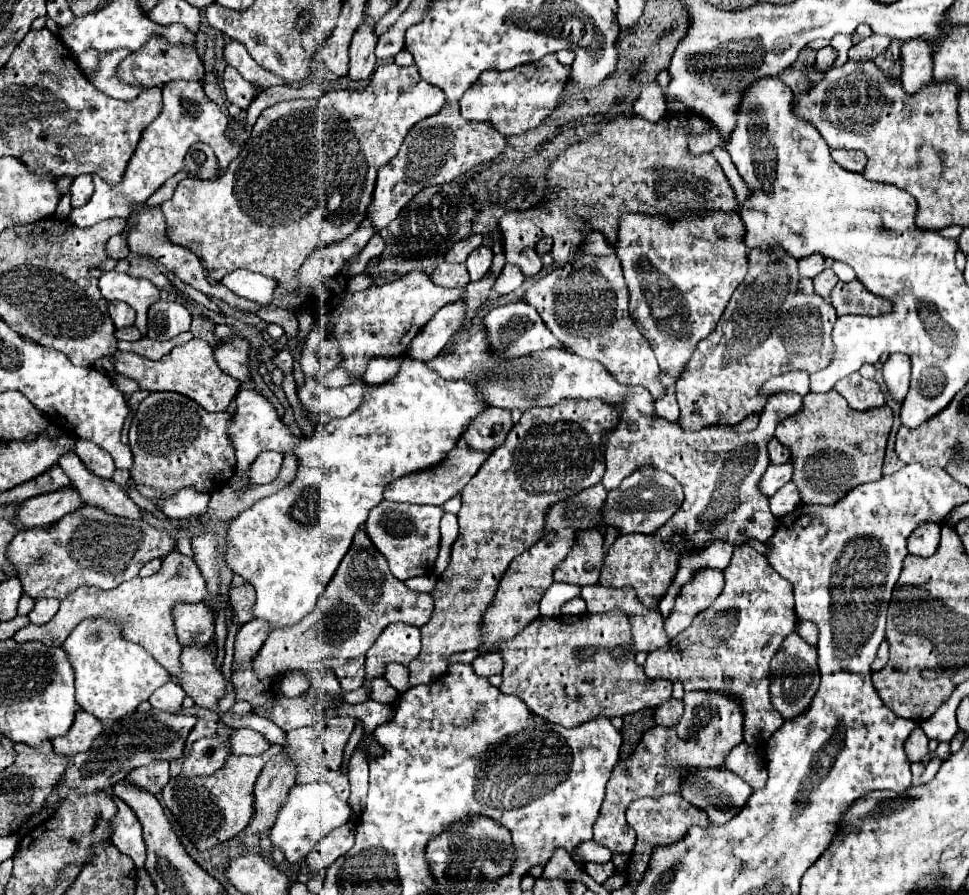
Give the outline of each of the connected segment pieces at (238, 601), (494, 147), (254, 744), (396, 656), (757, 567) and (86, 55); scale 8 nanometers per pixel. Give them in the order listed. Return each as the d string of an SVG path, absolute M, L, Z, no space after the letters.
M244 582L242 586L236 586L230 590L230 606L234 612L234 622L238 626L244 626L252 620L252 604L254 604L254 586Z
M446 102L444 108L432 118L424 118L418 126L412 126L410 134L404 138L400 152L382 170L378 170L378 180L366 220L378 232L386 228L398 212L424 188L452 182L466 170L496 158L506 146L506 138L496 130L490 130L486 122L466 122L460 116L458 102Z
M248 728L230 730L224 736L228 738L230 754L262 754L270 746L270 742L264 740L262 734Z
M392 622L378 636L374 646L366 652L366 680L364 684L346 694L348 704L364 702L370 694L370 682L374 678L384 678L388 664L408 666L420 652L420 628L408 626L406 622Z
M740 546L724 572L724 590L690 628L670 644L648 654L644 672L648 678L680 680L684 690L718 690L742 700L744 742L756 746L782 726L784 718L770 702L770 660L782 638L796 628L792 586L754 548Z
M90 49L76 55L75 58L80 69L87 77L90 77L96 71L99 63L98 52L96 50Z

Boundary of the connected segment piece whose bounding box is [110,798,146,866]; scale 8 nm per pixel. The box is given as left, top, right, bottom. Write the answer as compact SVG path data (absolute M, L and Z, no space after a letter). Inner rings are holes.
M114 798L114 802L118 804L118 816L112 822L114 834L110 840L122 854L130 856L136 866L144 866L146 844L142 838L142 824L120 798Z

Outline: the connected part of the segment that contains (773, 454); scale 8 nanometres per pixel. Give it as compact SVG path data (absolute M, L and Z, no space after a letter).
M772 438L772 440L768 442L768 454L770 454L770 460L772 460L774 464L786 464L786 462L790 460L788 448L782 446L776 438Z

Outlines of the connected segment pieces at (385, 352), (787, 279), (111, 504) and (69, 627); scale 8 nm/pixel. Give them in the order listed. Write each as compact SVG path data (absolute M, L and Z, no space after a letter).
M412 270L390 284L374 284L364 292L342 292L336 310L330 314L332 330L340 342L340 368L356 382L364 380L364 372L374 358L400 358L410 350L410 342L430 322L436 310L454 302L462 290L434 286L426 272Z
M752 250L748 254L748 274L744 282L732 294L722 322L718 322L714 334L706 336L698 344L694 358L686 366L686 374L676 382L676 398L680 404L678 424L686 432L698 432L706 426L728 426L740 422L750 412L760 412L766 398L758 396L762 382L770 376L778 376L790 370L818 372L830 364L832 342L830 332L836 322L834 308L818 294L798 292L798 260L788 254L762 254Z
M76 452L62 454L58 464L78 488L82 498L86 498L86 504L102 506L104 510L110 510L110 514L118 514L124 518L142 518L142 510L130 500L122 486L118 486L114 480L92 474Z
M172 550L168 556L162 558L162 568L150 578L132 578L124 584L120 584L114 590L100 590L94 586L80 586L74 594L62 600L60 610L56 616L42 626L28 624L20 628L12 638L16 642L28 642L28 640L40 640L48 646L62 646L64 638L86 618L102 618L102 620L114 620L120 630L122 638L132 640L140 646L144 646L150 654L156 656L156 660L172 674L178 676L182 672L180 666L180 652L182 646L176 640L174 630L174 606L176 604L198 604L206 600L206 582L202 582L202 574L198 574L198 566L192 558L184 556L178 550Z

